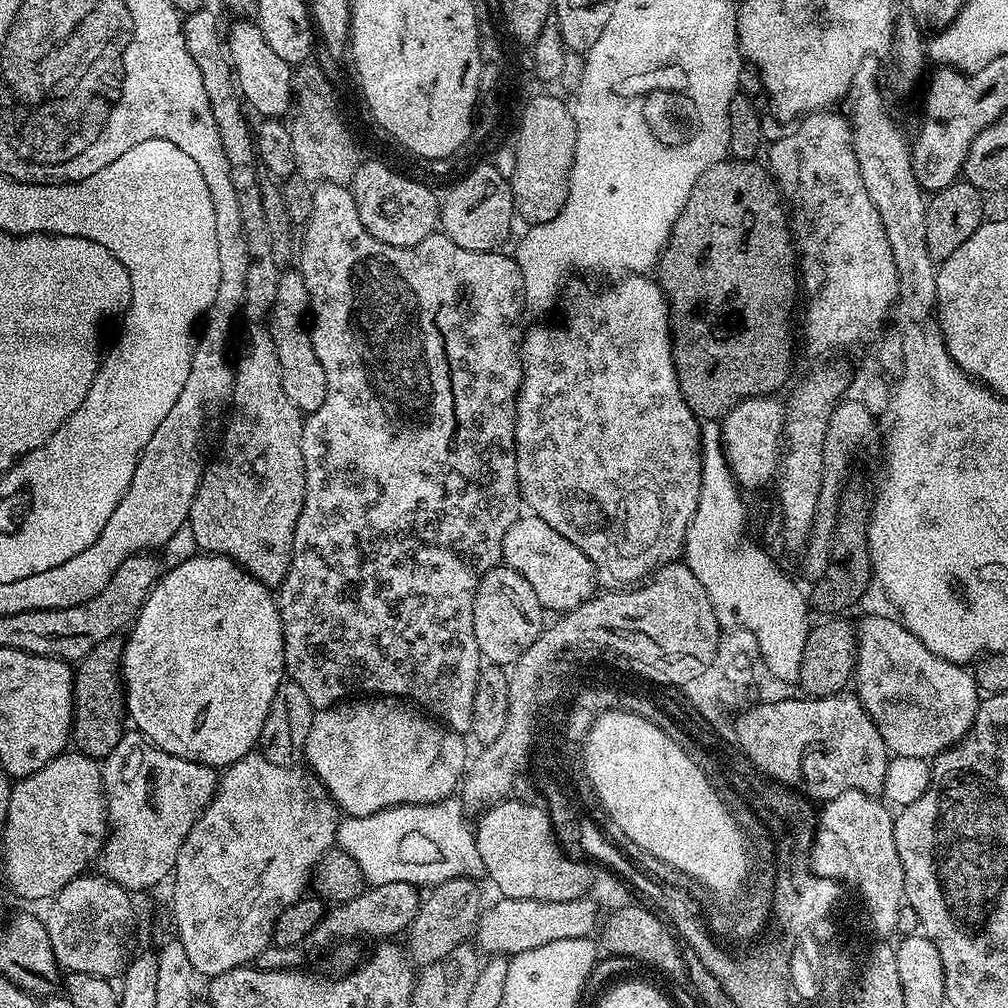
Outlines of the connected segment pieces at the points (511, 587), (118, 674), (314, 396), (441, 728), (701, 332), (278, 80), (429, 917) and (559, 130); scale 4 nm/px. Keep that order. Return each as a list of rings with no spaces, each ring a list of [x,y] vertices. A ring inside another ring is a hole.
[[[507,566],[490,569],[480,577],[474,594],[474,638],[478,638],[481,657],[492,666],[512,666],[520,655],[539,638],[546,627],[546,609],[538,602],[538,594],[530,590],[530,582]]]
[[[120,636],[98,642],[75,665],[72,677],[72,735],[75,751],[100,762],[118,746],[126,731],[126,697],[122,679],[124,640]]]
[[[298,270],[281,271],[278,277],[278,290],[274,293],[274,306],[268,309],[268,329],[274,342],[274,350],[278,350],[278,366],[282,378],[282,390],[286,390],[286,398],[294,402],[301,414],[311,414],[326,402],[326,370],[322,370],[322,362],[318,362],[318,354],[314,354],[312,334],[309,324],[310,309],[306,282]]]
[[[377,695],[375,698],[352,698],[347,702],[337,702],[331,708],[319,709],[310,722],[310,738],[306,738],[303,759],[306,761],[307,767],[311,768],[316,773],[316,777],[328,787],[332,800],[345,817],[369,816],[399,804],[437,804],[440,800],[449,799],[461,787],[461,781],[466,773],[466,765],[470,760],[470,753],[468,754],[464,749],[464,740],[465,737],[461,733],[454,732],[435,719],[429,718],[423,711],[413,707],[411,703],[395,696]]]
[[[729,158],[722,162],[718,162],[714,166],[710,166],[702,175],[700,175],[698,182],[694,182],[694,190],[690,190],[690,198],[686,198],[686,206],[682,210],[682,214],[678,214],[678,218],[674,222],[672,233],[668,235],[668,242],[664,245],[664,250],[661,252],[660,259],[654,269],[654,276],[658,281],[660,288],[663,290],[665,298],[668,299],[668,314],[672,326],[672,361],[676,367],[676,377],[678,378],[680,393],[682,394],[682,398],[686,398],[686,406],[690,406],[692,413],[694,413],[701,421],[720,420],[727,416],[728,411],[737,405],[737,396],[749,396],[752,392],[768,392],[768,388],[776,388],[776,384],[780,384],[780,380],[784,380],[784,372],[788,372],[788,362],[786,360],[786,310],[784,308],[787,305],[789,308],[792,308],[790,301],[793,293],[793,285],[798,277],[798,257],[792,238],[789,213],[782,203],[780,189],[776,187],[776,181],[772,179],[771,171],[769,171],[763,163],[757,162],[756,160],[738,160]]]
[[[240,18],[232,29],[226,32],[226,51],[232,61],[232,71],[236,86],[240,90],[243,103],[257,112],[260,118],[284,118],[289,115],[294,104],[292,94],[293,65],[287,64],[274,50],[262,34],[259,23]],[[288,112],[288,113],[287,113]]]
[[[471,877],[439,881],[421,903],[406,934],[406,951],[418,966],[440,961],[455,946],[465,943],[475,931],[482,906],[476,882]]]
[[[544,94],[527,97],[524,121],[514,133],[516,161],[511,184],[512,207],[515,215],[528,220],[529,225],[558,218],[562,206],[566,206],[576,149],[576,123],[571,107],[556,96],[540,95]]]

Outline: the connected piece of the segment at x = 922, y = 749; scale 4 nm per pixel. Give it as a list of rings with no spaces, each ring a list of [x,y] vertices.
[[[860,616],[860,624],[856,631],[856,661],[854,671],[854,691],[860,697],[862,706],[868,711],[868,717],[878,726],[878,734],[882,734],[882,738],[886,742],[889,753],[892,756],[905,756],[906,758],[920,758],[926,761],[931,761],[933,758],[945,752],[947,748],[953,748],[958,741],[964,739],[972,730],[972,723],[976,717],[976,712],[980,709],[980,701],[982,693],[976,687],[976,677],[963,664],[952,664],[946,658],[938,658],[938,654],[934,654],[930,650],[926,650],[926,646],[922,646],[922,642],[918,642],[918,638],[914,633],[908,631],[899,619],[891,616]]]

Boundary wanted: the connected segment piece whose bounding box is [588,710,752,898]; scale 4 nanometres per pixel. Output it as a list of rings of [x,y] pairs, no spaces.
[[[604,712],[596,728],[592,728],[592,740],[588,740],[588,772],[592,772],[592,780],[600,788],[600,796],[604,796],[603,811],[613,820],[615,828],[654,858],[705,884],[718,898],[735,896],[738,878],[747,880],[748,867],[752,864],[750,850],[744,847],[744,836],[736,832],[736,823],[728,820],[728,811],[716,785],[710,783],[708,776],[698,770],[696,763],[653,720],[637,712]]]

